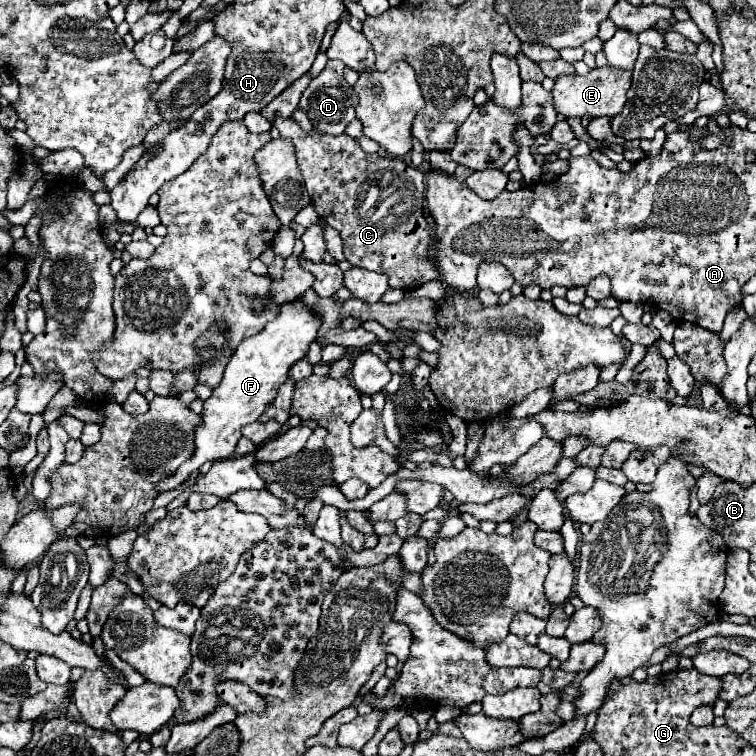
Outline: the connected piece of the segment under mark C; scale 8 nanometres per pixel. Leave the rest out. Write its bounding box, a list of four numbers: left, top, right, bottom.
[272,119,438,291]

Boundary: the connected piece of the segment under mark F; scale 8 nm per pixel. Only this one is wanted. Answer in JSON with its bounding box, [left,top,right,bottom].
[156,299,320,493]

